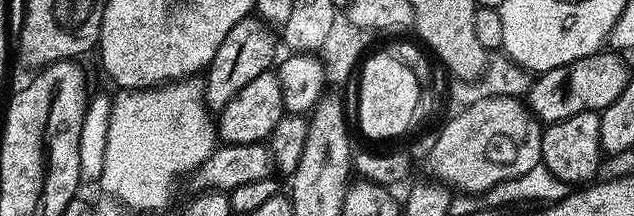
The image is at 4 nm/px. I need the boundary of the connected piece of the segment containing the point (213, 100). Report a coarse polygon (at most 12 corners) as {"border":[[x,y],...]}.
{"border":[[258,19],[225,34],[205,69],[203,103],[222,112],[276,63]]}

